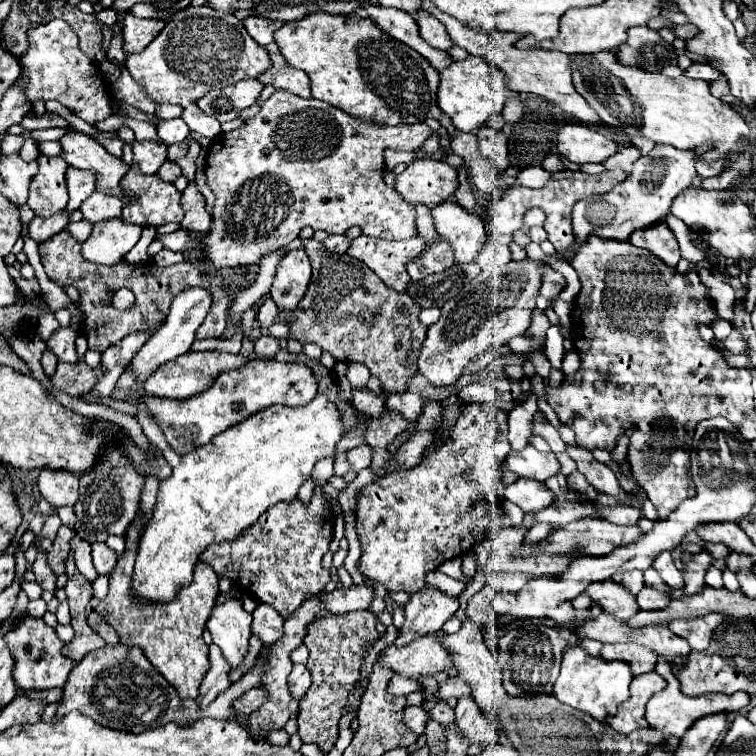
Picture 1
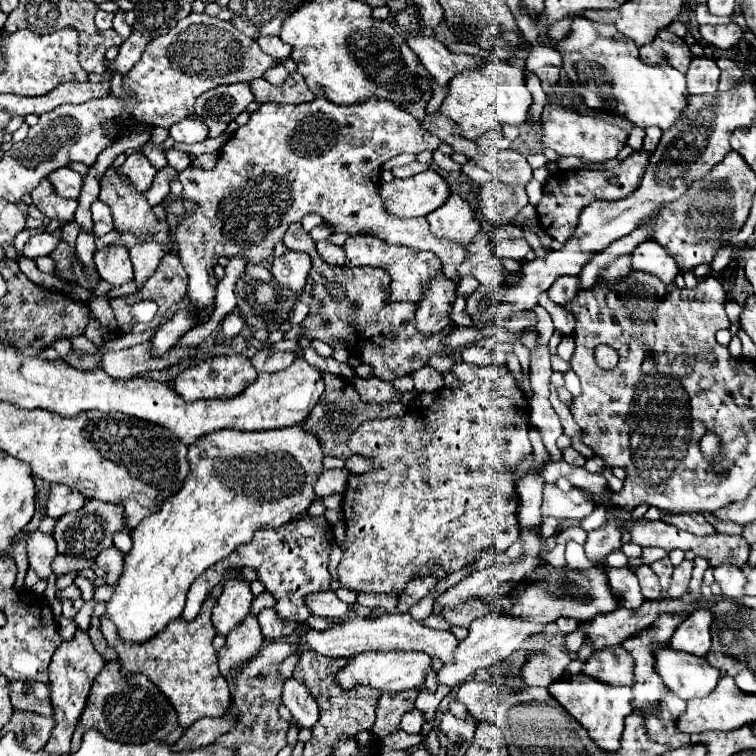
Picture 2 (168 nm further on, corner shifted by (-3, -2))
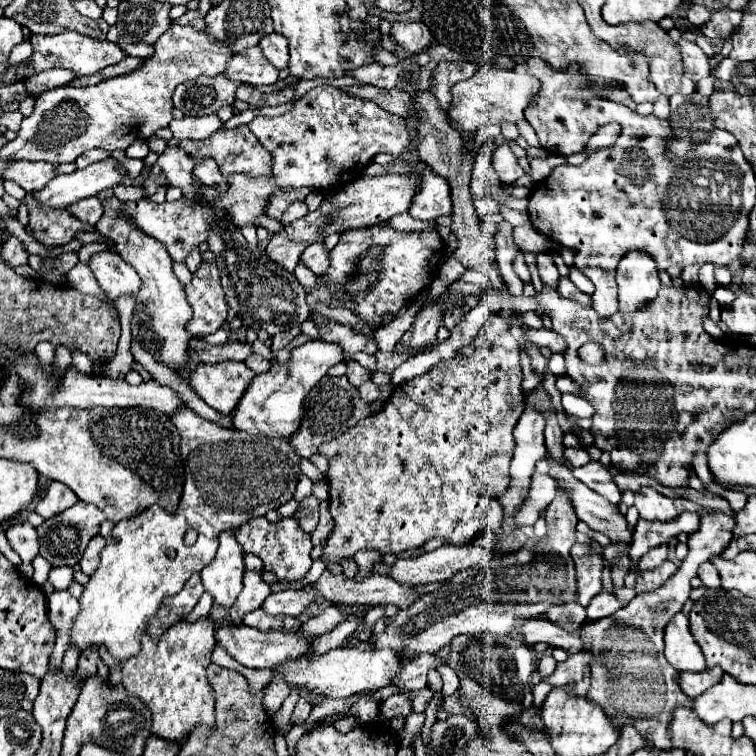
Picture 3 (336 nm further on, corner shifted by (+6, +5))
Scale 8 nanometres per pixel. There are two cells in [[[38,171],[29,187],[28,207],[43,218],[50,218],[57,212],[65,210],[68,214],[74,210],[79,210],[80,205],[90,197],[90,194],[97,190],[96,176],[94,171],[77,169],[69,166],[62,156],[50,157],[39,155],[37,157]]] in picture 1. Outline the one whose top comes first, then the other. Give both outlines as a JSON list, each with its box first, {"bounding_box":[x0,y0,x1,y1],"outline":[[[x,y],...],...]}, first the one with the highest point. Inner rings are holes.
[{"bounding_box":[28,156,69,218],"outline":[[[62,156],[37,157],[38,171],[29,187],[28,207],[43,218],[50,218],[65,210],[69,201],[65,175],[69,169]]]},{"bounding_box":[65,166,97,214],"outline":[[[69,166],[69,169],[66,171],[65,180],[69,194],[69,201],[65,211],[71,214],[74,210],[79,210],[84,200],[90,197],[94,190],[97,190],[97,178],[94,171]]]}]

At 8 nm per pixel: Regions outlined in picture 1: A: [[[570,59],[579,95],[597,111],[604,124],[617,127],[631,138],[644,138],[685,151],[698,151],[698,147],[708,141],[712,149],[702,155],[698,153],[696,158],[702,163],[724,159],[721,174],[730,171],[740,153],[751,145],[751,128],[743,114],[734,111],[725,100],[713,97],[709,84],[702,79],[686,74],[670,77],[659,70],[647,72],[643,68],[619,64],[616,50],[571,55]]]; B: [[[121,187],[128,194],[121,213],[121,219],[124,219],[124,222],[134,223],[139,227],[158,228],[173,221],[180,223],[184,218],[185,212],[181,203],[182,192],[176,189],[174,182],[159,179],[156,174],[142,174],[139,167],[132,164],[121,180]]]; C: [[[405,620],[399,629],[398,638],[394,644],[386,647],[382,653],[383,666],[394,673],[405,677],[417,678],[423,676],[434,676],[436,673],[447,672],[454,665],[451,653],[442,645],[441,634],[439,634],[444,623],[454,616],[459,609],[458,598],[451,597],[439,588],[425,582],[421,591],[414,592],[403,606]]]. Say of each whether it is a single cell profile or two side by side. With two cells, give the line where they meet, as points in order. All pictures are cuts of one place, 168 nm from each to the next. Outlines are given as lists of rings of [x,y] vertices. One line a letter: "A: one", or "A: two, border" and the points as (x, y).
A: one
B: one
C: two, border (438, 632), (423, 634), (414, 638), (409, 643), (398, 647), (392, 644)

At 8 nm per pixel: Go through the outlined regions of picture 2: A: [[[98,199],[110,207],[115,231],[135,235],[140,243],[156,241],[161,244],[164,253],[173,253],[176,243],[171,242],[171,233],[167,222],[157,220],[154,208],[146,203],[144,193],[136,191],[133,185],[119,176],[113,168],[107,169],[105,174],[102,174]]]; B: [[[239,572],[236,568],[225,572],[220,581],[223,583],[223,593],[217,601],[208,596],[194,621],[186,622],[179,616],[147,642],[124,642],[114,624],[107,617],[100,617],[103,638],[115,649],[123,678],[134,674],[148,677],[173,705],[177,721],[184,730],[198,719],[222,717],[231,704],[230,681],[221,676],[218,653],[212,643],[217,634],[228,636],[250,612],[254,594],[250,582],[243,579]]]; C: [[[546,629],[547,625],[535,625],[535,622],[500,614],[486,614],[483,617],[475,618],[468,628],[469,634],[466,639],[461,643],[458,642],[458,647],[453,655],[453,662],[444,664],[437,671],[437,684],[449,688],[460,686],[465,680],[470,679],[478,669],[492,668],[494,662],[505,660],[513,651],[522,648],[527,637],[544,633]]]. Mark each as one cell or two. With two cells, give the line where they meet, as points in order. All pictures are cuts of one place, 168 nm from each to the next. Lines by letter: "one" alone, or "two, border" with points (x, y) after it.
A: one
B: two, border (216, 601), (211, 610), (211, 622), (218, 633)
C: one

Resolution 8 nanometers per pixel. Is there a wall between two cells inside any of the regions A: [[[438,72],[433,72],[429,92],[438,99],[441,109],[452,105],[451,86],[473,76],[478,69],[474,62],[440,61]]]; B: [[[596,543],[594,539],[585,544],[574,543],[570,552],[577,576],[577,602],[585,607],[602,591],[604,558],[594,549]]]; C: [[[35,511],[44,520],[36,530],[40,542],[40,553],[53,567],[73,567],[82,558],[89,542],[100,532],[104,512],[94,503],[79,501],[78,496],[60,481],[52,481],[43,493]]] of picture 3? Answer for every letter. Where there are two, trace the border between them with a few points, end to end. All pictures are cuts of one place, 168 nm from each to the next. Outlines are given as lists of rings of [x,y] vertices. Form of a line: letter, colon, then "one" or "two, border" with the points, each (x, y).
A: one
B: one
C: two, border (79, 501), (62, 511), (45, 519)

